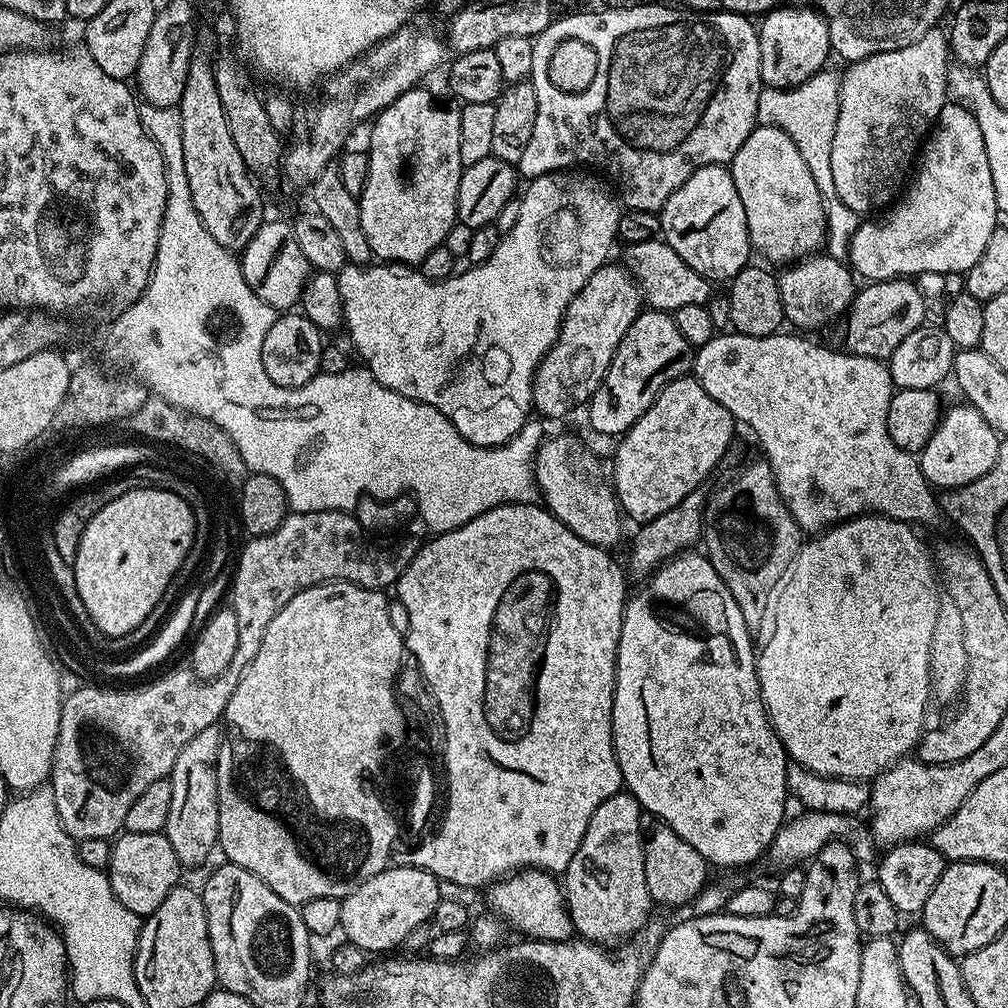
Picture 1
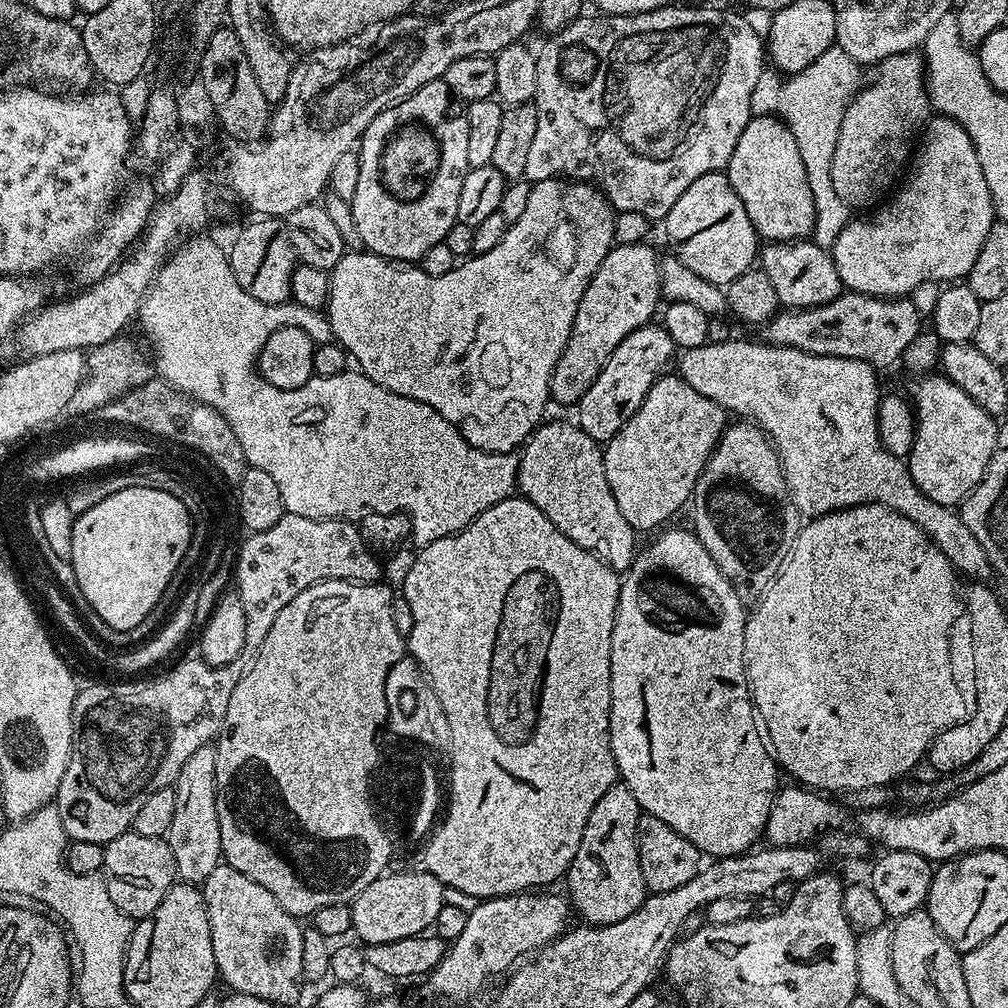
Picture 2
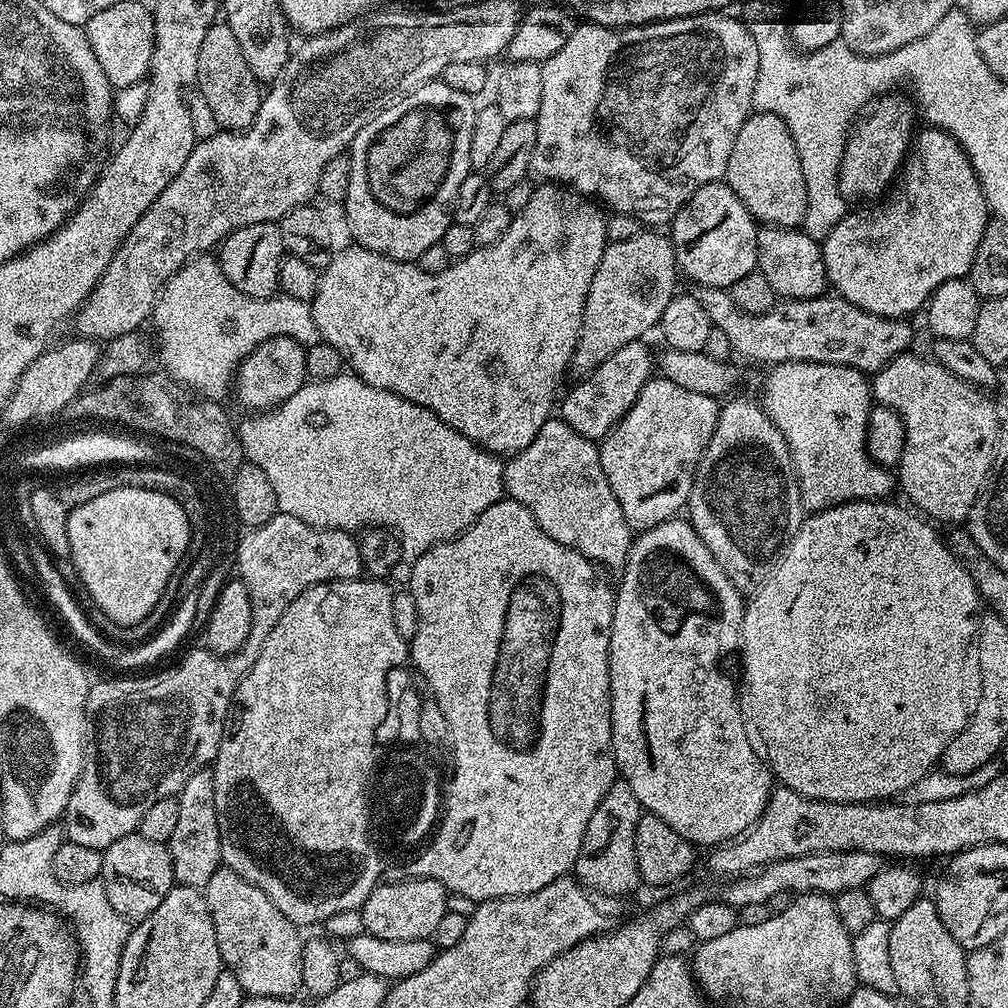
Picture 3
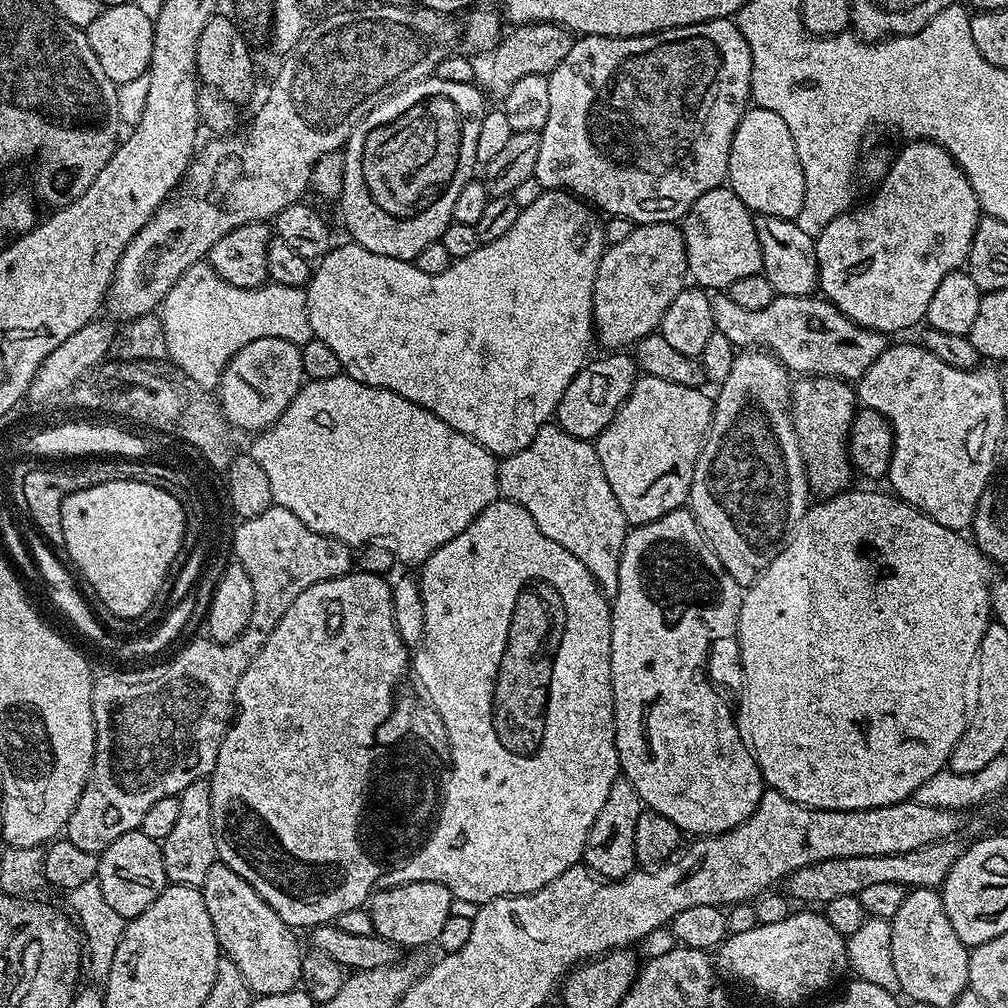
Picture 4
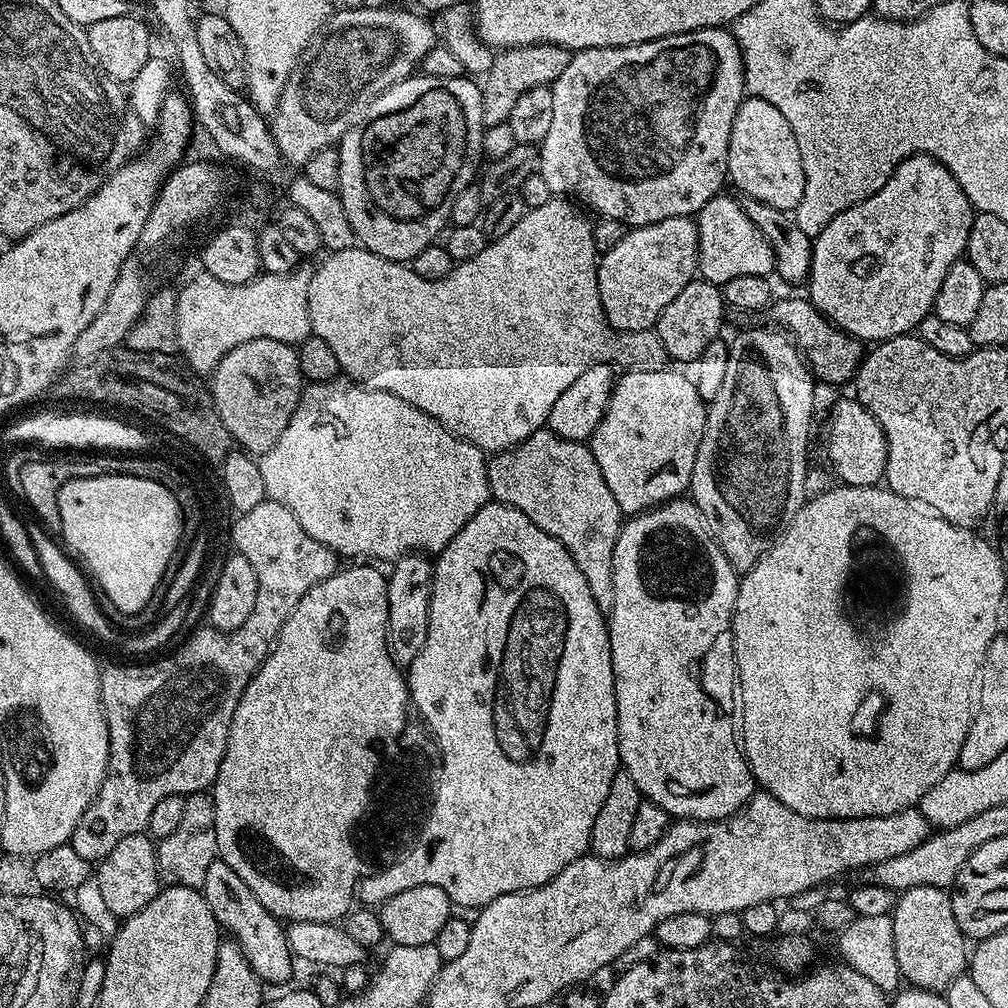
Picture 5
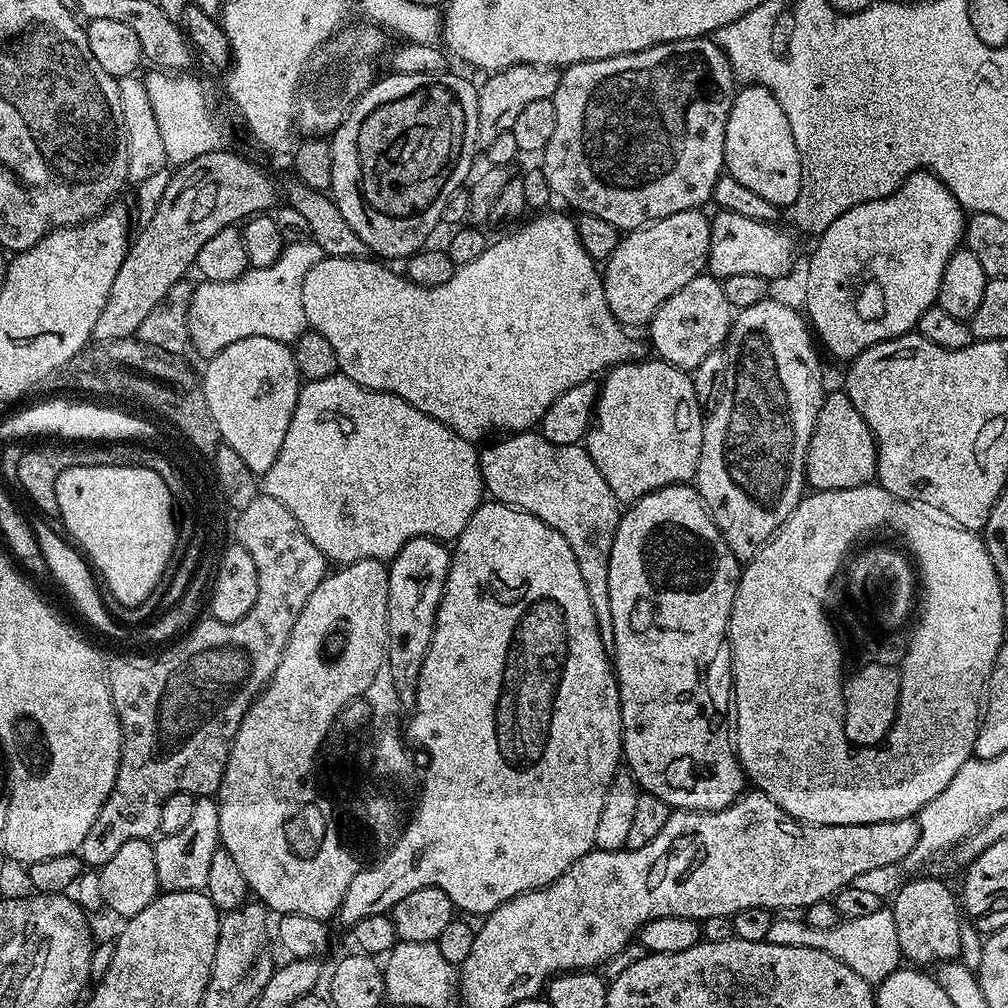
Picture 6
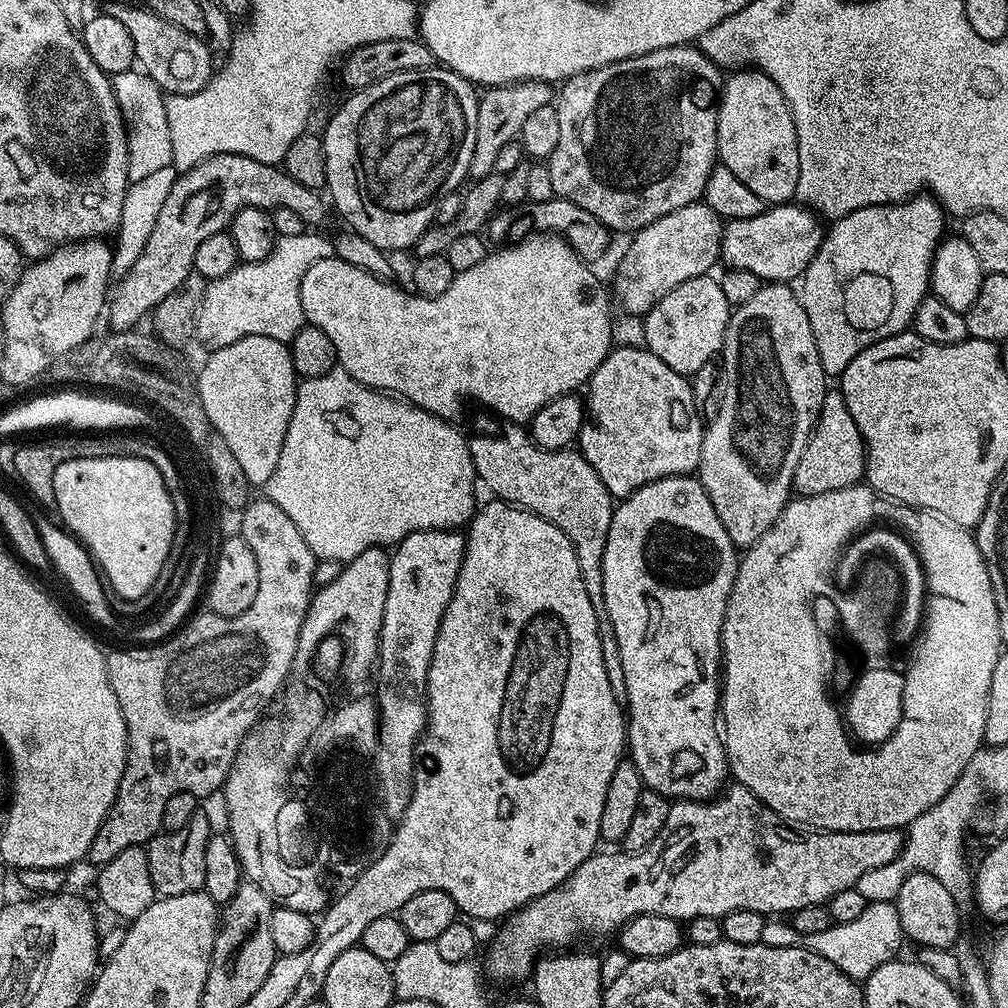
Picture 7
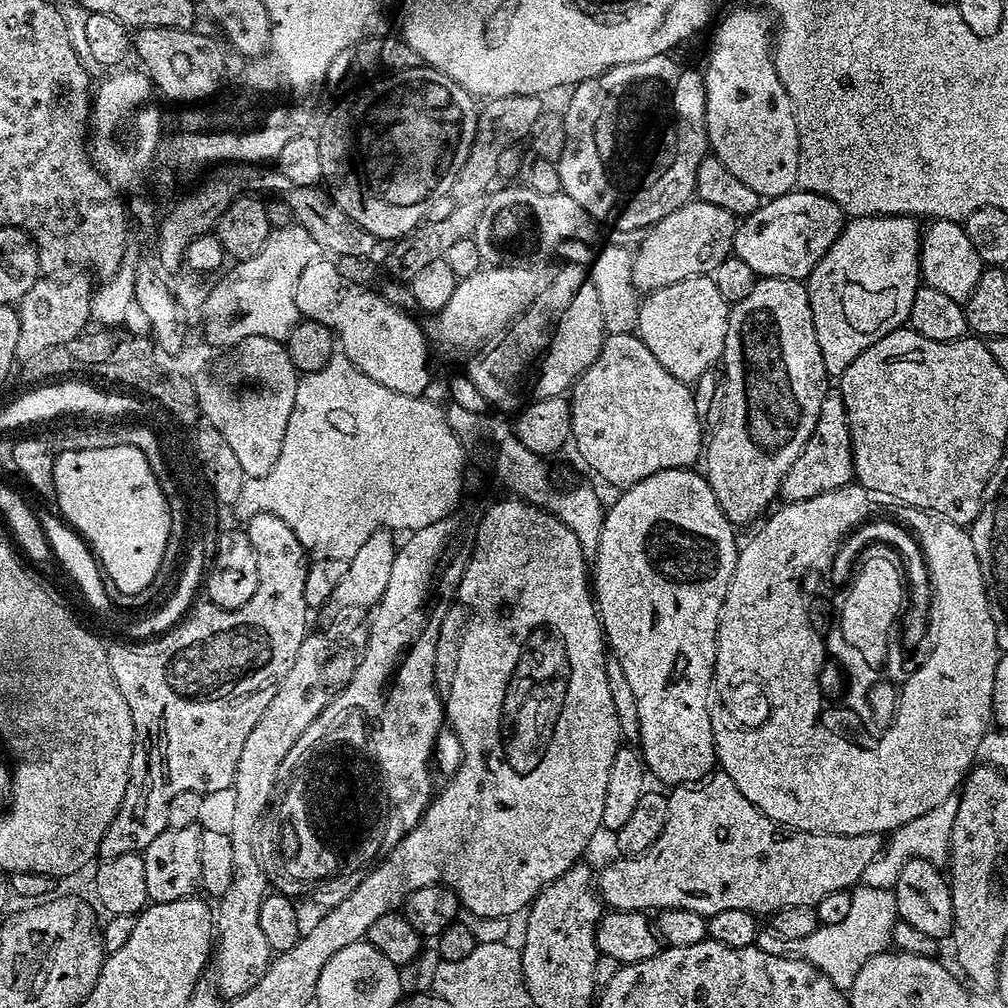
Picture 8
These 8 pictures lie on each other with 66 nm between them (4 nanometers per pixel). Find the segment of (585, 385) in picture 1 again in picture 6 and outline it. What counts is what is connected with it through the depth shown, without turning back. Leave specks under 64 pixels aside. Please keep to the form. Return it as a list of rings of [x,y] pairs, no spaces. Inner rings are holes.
[[[695,208],[682,210],[678,214],[670,214],[670,218],[655,220],[654,223],[647,224],[645,228],[631,229],[621,239],[614,254],[602,268],[606,306],[610,306],[614,318],[621,326],[647,325],[658,310],[658,306],[662,306],[662,302],[666,302],[666,298],[670,298],[670,294],[678,294],[678,290],[682,290],[682,286],[686,286],[686,282],[690,282],[707,269],[712,222],[707,215],[704,217],[704,214],[703,211]]]

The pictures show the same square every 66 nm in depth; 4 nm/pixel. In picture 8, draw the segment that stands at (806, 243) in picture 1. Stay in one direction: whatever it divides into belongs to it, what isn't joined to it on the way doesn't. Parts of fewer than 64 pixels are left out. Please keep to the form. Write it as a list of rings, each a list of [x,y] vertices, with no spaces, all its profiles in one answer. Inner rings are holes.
[[[763,7],[734,8],[727,13],[729,16],[724,21],[721,19],[715,25],[717,28],[712,36],[708,69],[703,69],[702,72],[706,94],[708,147],[711,155],[716,156],[718,162],[722,162],[722,166],[726,166],[730,174],[734,174],[734,178],[746,182],[746,186],[750,186],[750,190],[757,192],[761,198],[781,196],[796,188],[800,143],[790,94],[786,94],[786,86],[782,86],[778,70],[772,61],[774,24]]]

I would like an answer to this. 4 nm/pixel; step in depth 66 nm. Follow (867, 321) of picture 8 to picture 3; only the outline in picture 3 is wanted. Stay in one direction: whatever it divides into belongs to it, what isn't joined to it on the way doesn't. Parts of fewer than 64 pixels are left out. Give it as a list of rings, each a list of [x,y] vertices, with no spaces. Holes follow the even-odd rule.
[[[931,126],[922,128],[915,133],[912,147],[909,148],[908,154],[904,158],[903,165],[898,173],[898,179],[895,181],[891,191],[875,206],[865,207],[868,208],[865,212],[849,211],[838,222],[838,226],[834,226],[834,230],[830,230],[828,237],[822,241],[826,274],[828,275],[829,285],[834,289],[835,295],[841,296],[843,300],[848,300],[854,306],[858,306],[870,314],[878,314],[886,318],[894,318],[895,320],[911,317],[911,312],[916,312],[919,308],[921,311],[928,301],[932,299],[932,292],[938,290],[938,286],[942,286],[942,282],[967,277],[968,271],[972,269],[974,254],[978,254],[978,242],[982,242],[982,234],[986,230],[990,219],[988,203],[982,194],[982,186],[978,182],[976,171],[970,162],[970,158],[962,150],[960,143],[949,132],[944,132],[941,128],[933,128]]]

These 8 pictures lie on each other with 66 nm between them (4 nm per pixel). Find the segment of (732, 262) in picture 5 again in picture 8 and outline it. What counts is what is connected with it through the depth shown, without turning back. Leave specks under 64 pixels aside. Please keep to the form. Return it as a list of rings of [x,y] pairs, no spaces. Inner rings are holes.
[[[793,190],[765,199],[758,210],[748,213],[737,223],[733,253],[750,265],[757,277],[777,276],[783,280],[807,281],[809,274],[822,262],[826,250],[834,246],[844,228],[843,210],[830,198],[803,190]]]

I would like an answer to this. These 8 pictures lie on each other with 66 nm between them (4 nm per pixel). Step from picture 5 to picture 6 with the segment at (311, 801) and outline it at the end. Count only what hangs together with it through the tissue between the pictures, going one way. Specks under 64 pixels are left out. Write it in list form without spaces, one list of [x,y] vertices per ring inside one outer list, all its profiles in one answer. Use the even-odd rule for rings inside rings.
[[[359,560],[335,570],[329,571],[318,590],[306,598],[306,606],[290,630],[286,650],[282,650],[278,670],[242,718],[218,793],[220,842],[242,870],[249,893],[269,913],[302,914],[325,922],[339,913],[346,889],[354,882],[352,860],[337,848],[332,837],[314,858],[296,860],[284,848],[280,824],[298,798],[300,776],[308,772],[313,753],[329,739],[336,715],[348,708],[348,696],[365,695],[372,688],[376,675],[385,667],[388,647],[385,561]],[[335,632],[344,632],[344,645],[333,660],[327,660],[324,647]]]

